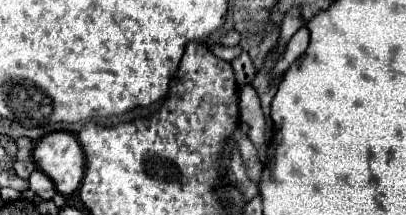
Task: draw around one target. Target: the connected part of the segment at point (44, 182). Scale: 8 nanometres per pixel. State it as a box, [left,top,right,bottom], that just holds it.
[29,169,57,199]

